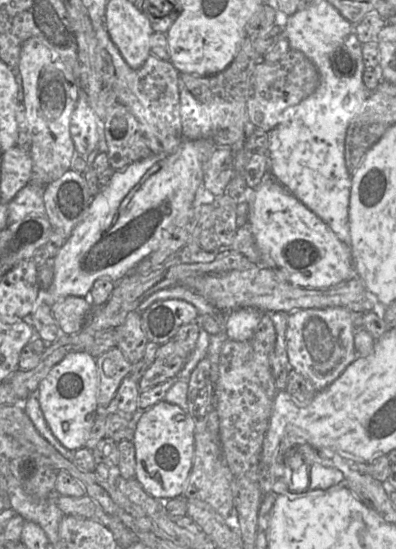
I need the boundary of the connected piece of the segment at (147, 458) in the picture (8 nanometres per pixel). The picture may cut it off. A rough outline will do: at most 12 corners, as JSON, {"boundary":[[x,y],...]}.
{"boundary":[[161,401],[133,433],[135,479],[155,499],[183,497],[195,423]]}

